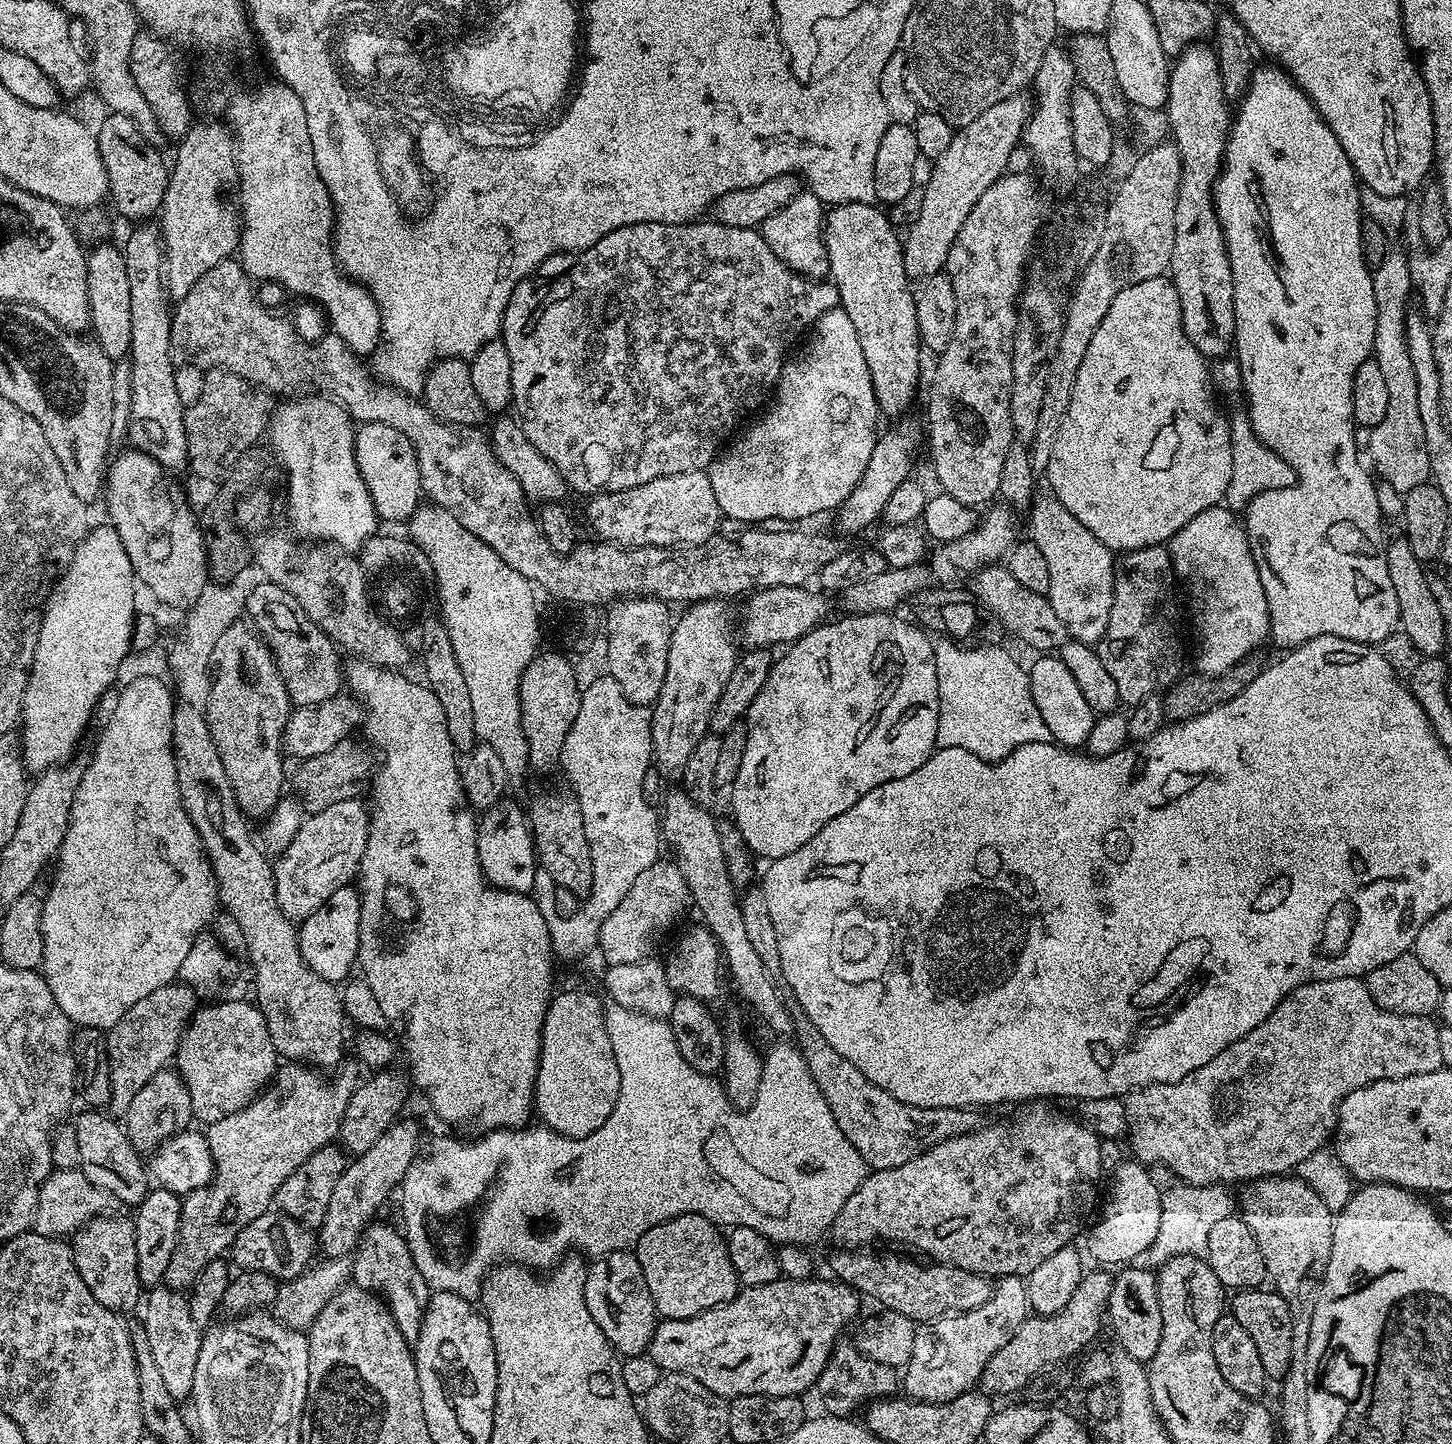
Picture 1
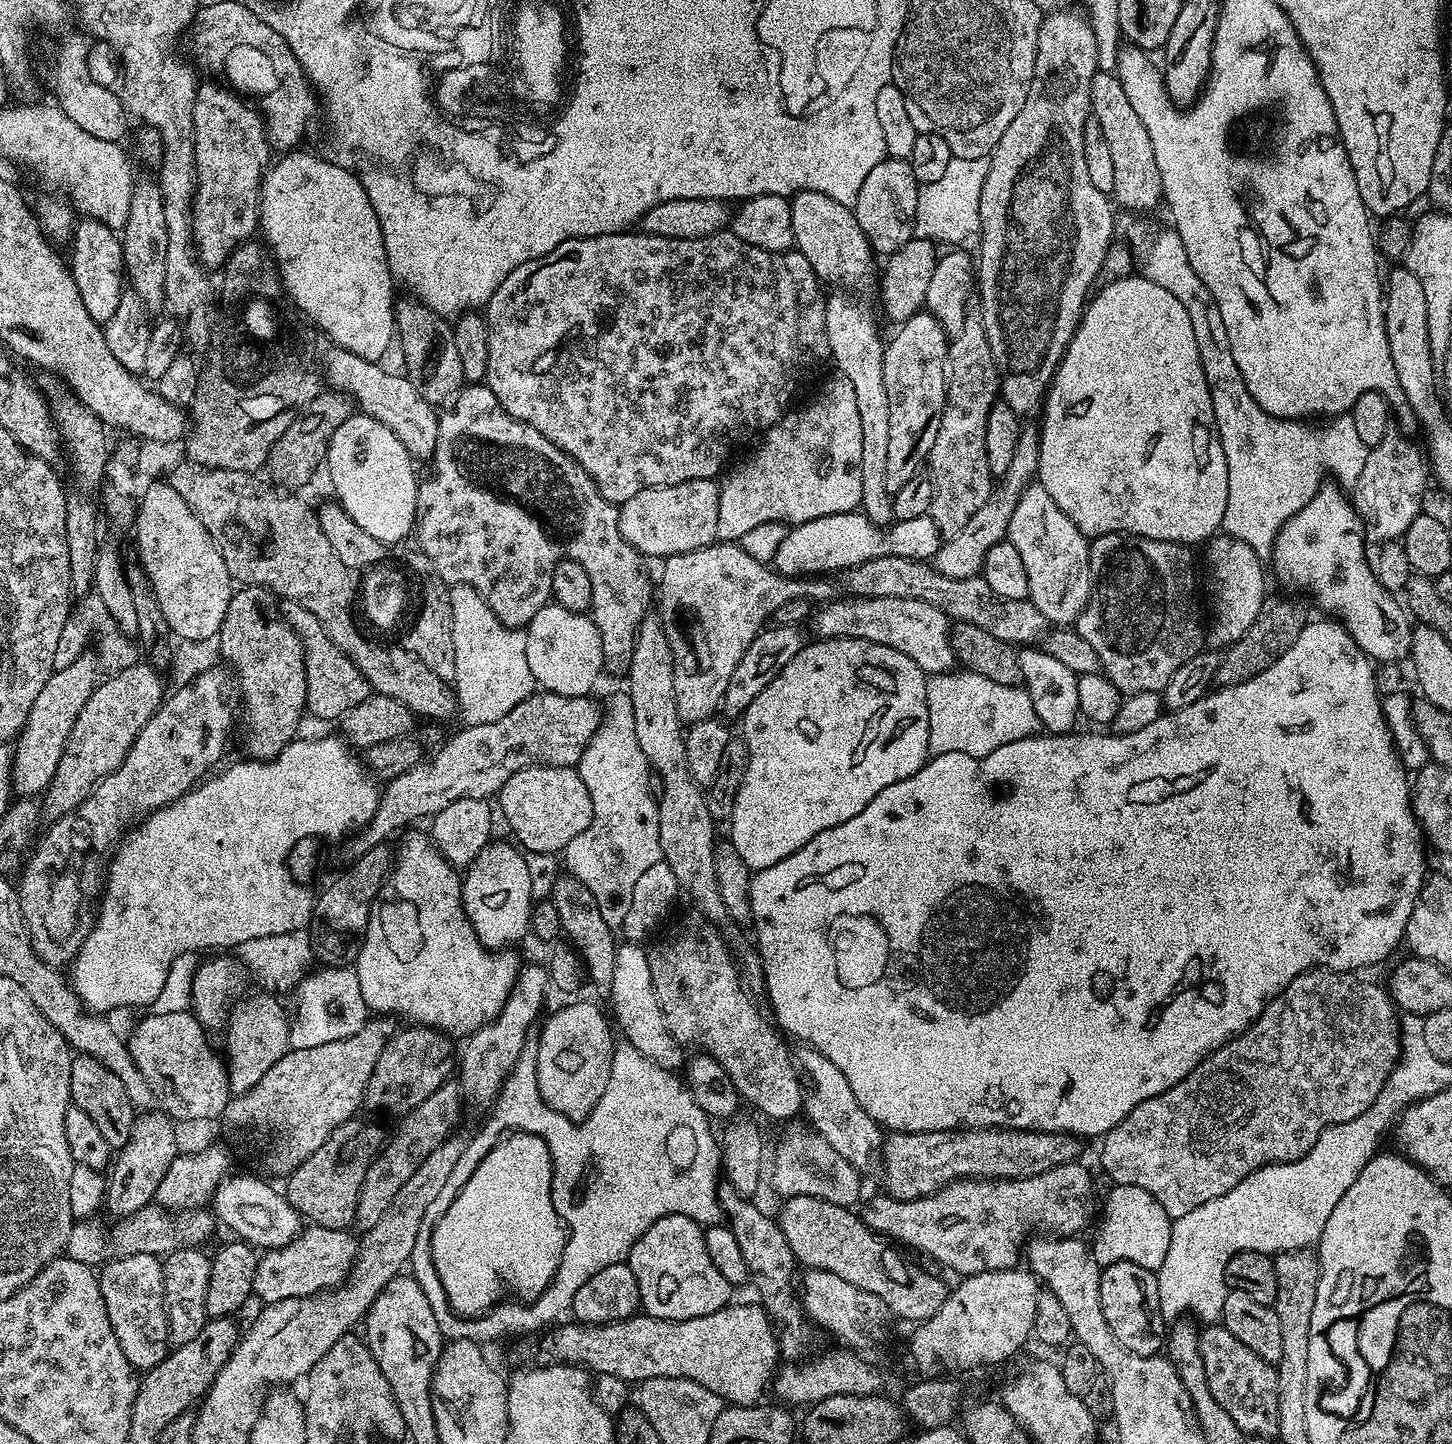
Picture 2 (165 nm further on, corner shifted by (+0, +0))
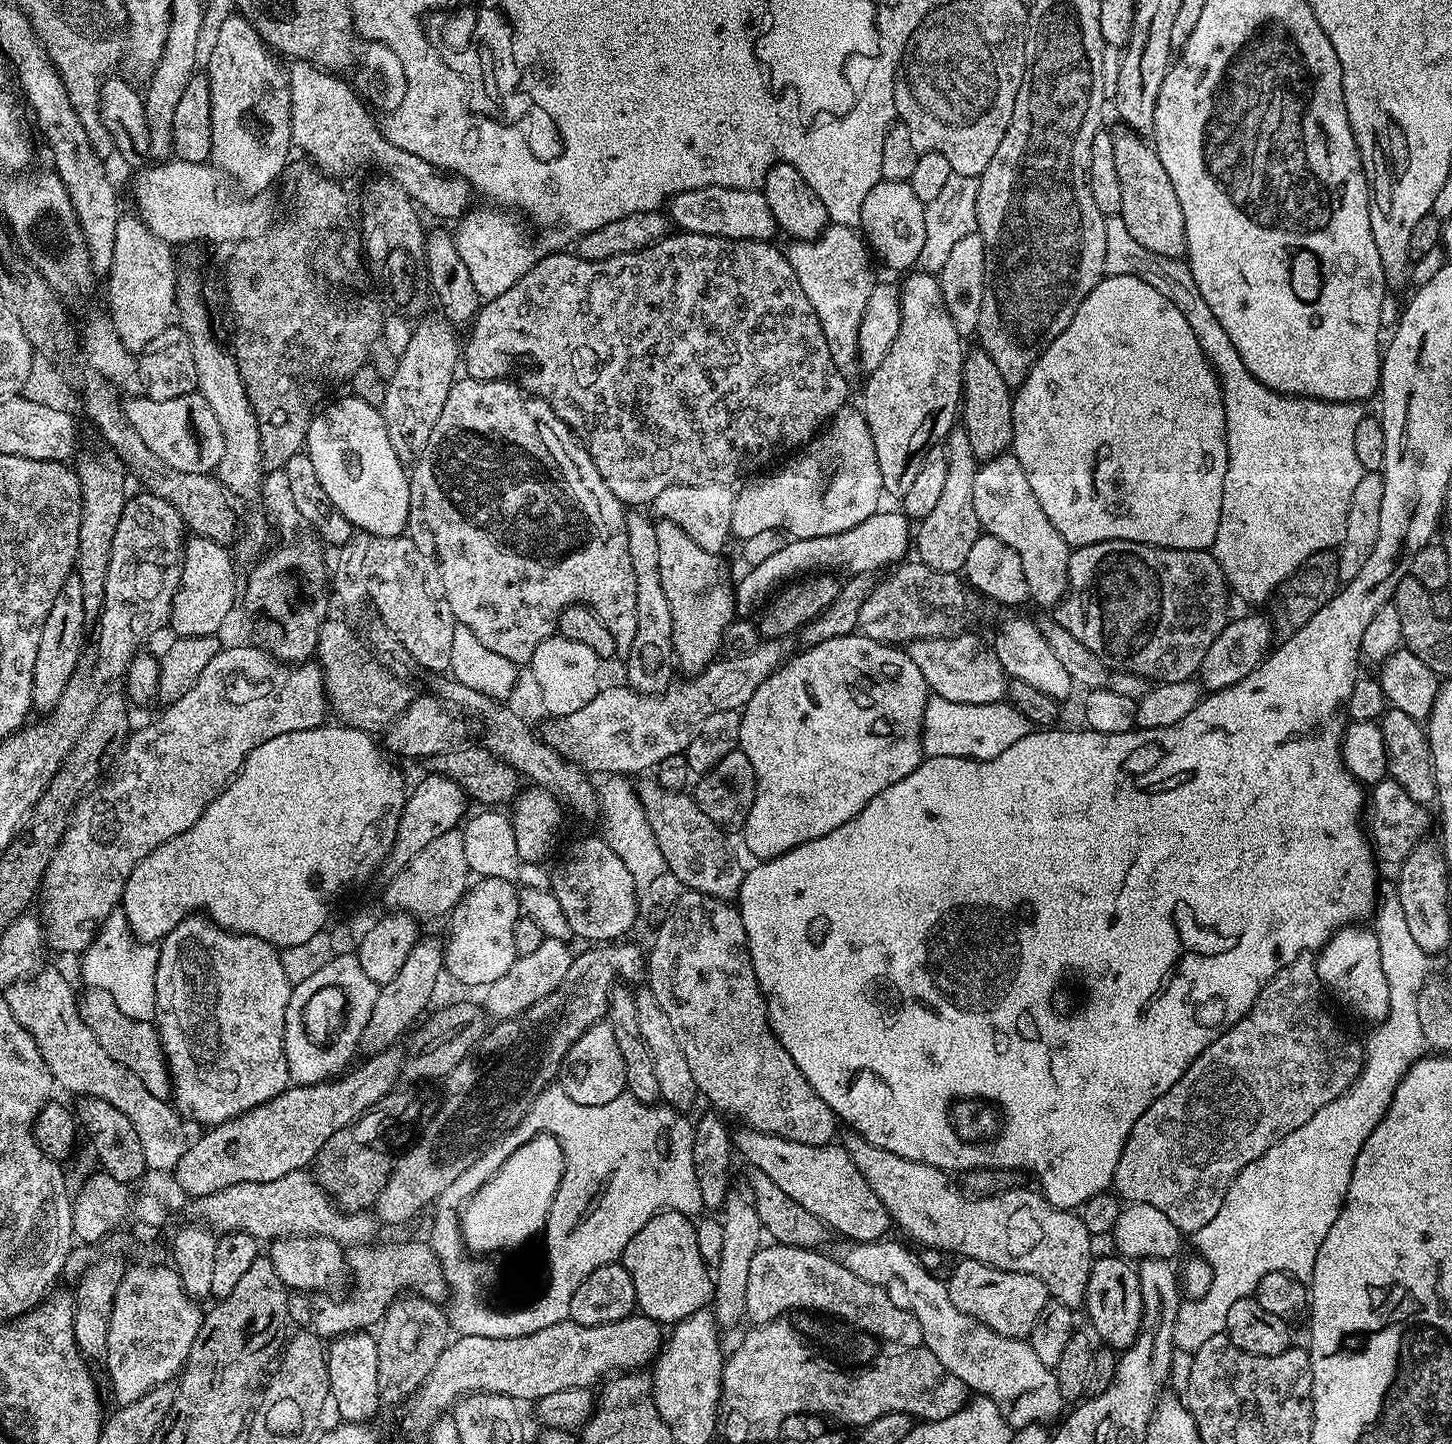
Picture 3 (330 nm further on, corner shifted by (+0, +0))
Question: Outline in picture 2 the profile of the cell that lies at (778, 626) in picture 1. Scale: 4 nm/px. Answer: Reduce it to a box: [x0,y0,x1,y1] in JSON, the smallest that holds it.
[816,596,957,674]

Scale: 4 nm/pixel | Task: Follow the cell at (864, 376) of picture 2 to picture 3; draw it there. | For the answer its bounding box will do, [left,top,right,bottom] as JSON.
[786,223,874,377]

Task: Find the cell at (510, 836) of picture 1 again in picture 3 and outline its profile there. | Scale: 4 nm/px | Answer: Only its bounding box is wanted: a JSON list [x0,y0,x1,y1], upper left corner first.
[443,876,521,990]

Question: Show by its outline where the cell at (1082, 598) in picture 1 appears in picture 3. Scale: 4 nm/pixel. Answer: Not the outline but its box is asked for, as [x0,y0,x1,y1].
[974,454,1070,606]

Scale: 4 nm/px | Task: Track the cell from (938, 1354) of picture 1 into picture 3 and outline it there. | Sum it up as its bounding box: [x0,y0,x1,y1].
[946,1258,1050,1340]

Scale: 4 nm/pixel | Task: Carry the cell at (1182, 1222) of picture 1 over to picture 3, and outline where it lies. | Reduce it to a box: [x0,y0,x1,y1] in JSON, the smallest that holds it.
[1172,883,1433,1354]

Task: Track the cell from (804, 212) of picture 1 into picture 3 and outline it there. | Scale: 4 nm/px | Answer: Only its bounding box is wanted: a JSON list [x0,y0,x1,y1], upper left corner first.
[666,186,777,240]

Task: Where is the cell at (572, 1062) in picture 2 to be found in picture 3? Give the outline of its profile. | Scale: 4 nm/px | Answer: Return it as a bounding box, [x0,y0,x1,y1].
[558,1022,625,1106]

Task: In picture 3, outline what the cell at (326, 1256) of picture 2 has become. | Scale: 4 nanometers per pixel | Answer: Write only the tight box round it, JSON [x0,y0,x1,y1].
[288,1240,450,1338]

